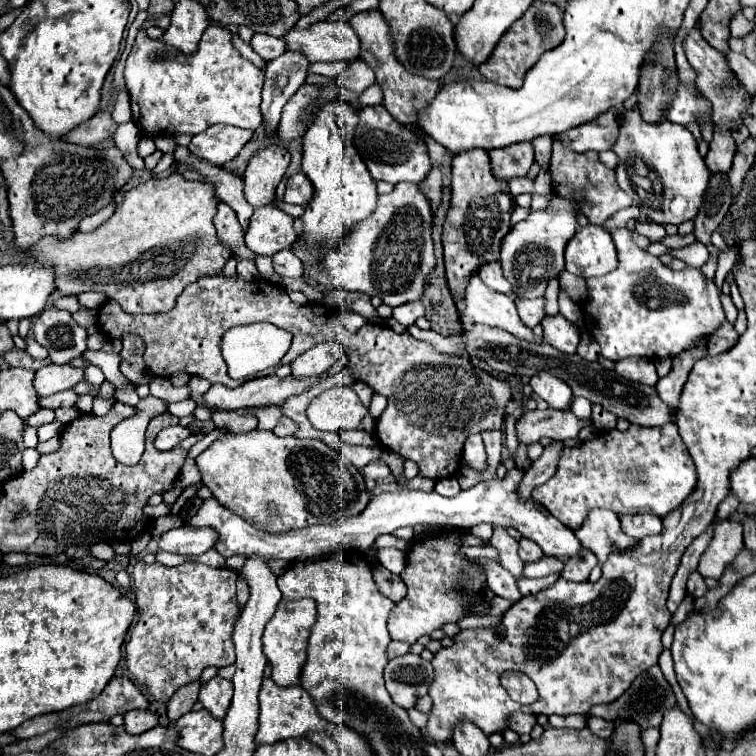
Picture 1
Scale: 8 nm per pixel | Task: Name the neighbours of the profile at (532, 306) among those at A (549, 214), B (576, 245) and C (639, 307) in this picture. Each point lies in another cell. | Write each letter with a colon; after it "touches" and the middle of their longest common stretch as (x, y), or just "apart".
A: touches (528, 298)
B: apart
C: apart

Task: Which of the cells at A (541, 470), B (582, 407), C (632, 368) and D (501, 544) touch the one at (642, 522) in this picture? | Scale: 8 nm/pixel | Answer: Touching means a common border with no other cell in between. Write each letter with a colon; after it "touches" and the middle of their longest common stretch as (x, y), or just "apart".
A: apart
B: apart
C: apart
D: apart

